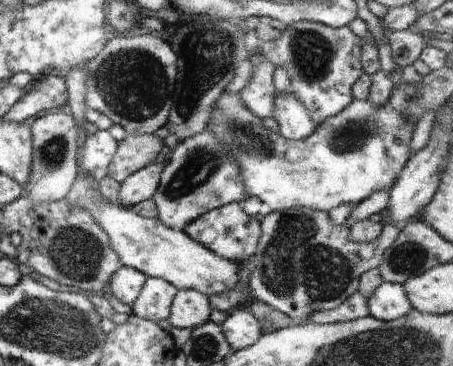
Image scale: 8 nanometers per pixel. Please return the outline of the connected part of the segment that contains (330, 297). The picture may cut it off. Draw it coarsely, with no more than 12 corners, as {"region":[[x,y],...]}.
{"region":[[326,211],[271,212],[256,300],[306,324],[379,267],[404,225],[358,243]]}

